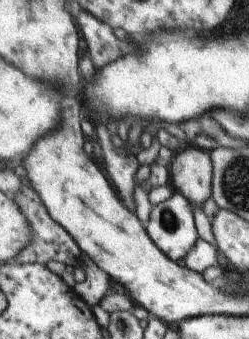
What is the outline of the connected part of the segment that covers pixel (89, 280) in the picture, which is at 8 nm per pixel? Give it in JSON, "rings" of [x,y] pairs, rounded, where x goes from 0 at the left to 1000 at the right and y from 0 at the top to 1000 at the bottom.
{"rings":[[[361,758],[329,770],[337,829],[297,841],[297,853],[357,900],[398,900],[402,888],[434,870],[450,835],[446,817]]]}

